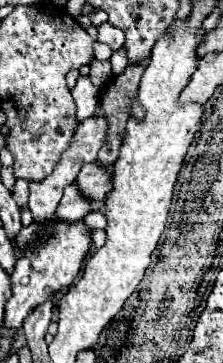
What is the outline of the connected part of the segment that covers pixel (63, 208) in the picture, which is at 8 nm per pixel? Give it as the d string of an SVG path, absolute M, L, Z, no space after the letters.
M71 183L65 187L65 193L63 193L63 199L57 207L57 217L71 223L71 221L79 221L83 219L87 213L93 211L93 205L91 205L91 199L85 197L81 193L81 189L77 187L77 183Z

